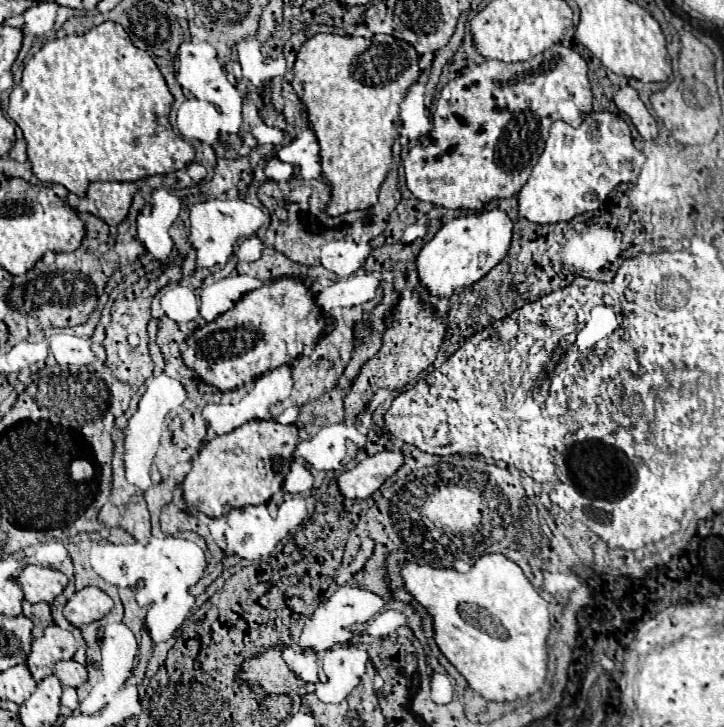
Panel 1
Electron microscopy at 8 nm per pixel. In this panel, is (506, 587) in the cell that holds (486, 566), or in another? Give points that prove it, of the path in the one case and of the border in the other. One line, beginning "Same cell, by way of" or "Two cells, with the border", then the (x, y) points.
Same cell, by way of (501, 576)

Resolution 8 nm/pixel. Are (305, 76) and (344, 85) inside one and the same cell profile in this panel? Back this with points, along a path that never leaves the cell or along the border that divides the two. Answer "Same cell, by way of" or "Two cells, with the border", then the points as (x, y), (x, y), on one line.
Same cell, by way of (324, 69)

